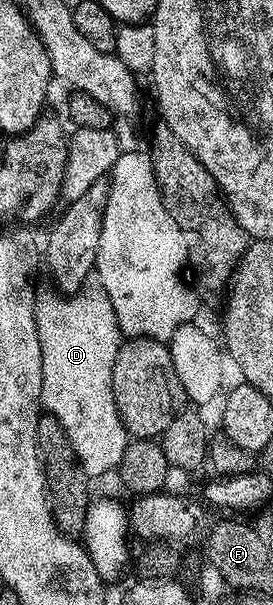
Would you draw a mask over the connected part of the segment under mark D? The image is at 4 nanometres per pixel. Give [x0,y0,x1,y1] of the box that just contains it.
[34,290,128,477]

